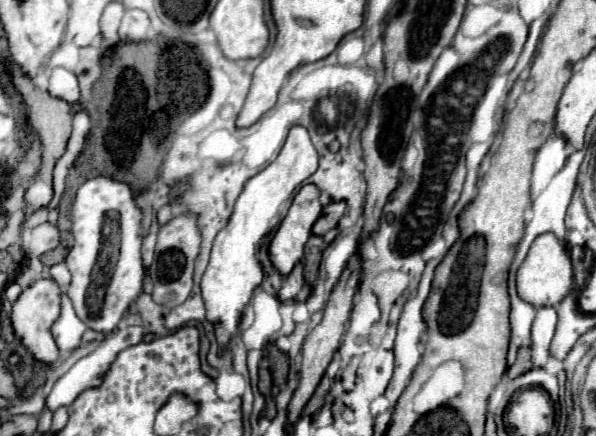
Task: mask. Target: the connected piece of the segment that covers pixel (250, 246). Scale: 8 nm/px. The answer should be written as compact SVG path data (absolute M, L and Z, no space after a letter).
M294 126L288 134L284 148L278 158L260 174L256 174L244 186L234 214L226 228L222 228L214 240L210 264L202 278L202 298L206 304L206 316L216 326L216 336L220 346L224 346L238 328L238 316L244 312L246 304L252 298L252 292L260 286L264 272L260 260L256 256L256 244L266 234L268 222L280 212L280 206L290 200L300 184L312 176L318 168L318 152L310 142L308 130L302 126Z

